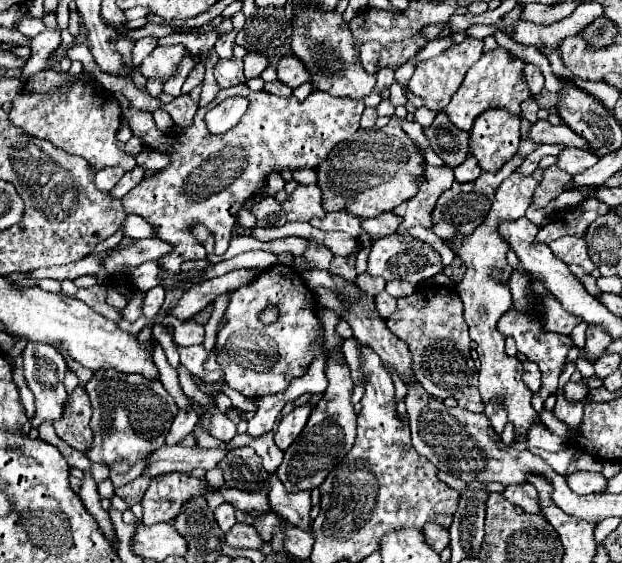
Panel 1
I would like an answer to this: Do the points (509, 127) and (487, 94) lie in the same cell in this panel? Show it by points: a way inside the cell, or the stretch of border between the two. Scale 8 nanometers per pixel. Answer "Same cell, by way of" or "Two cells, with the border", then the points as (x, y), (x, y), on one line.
Two cells, with the border (468, 131), (471, 131), (477, 116), (485, 110), (489, 110), (489, 108), (506, 108), (509, 112), (519, 116)

